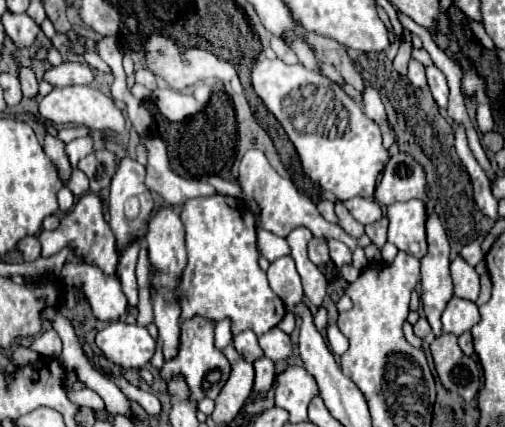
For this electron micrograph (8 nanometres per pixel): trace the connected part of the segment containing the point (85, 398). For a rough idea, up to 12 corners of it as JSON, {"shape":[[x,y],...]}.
{"shape":[[90,388],[68,392],[68,398],[84,408],[98,408],[102,398]]}

